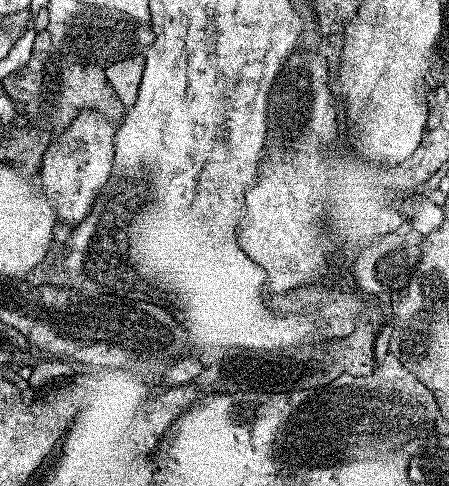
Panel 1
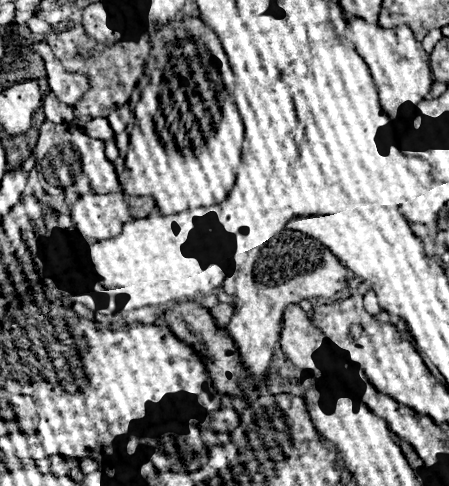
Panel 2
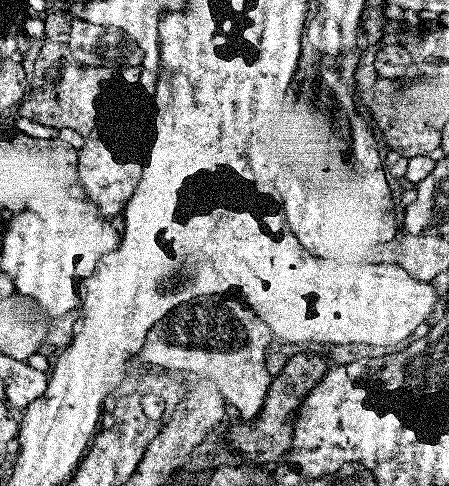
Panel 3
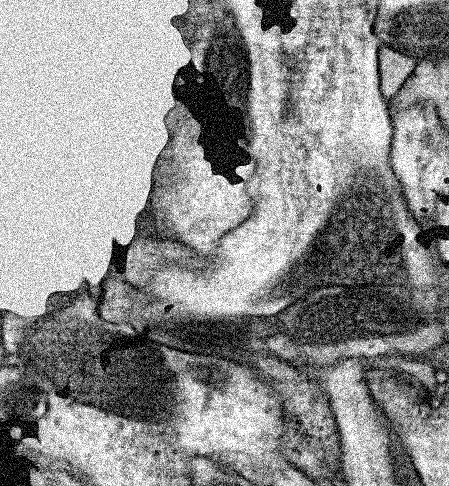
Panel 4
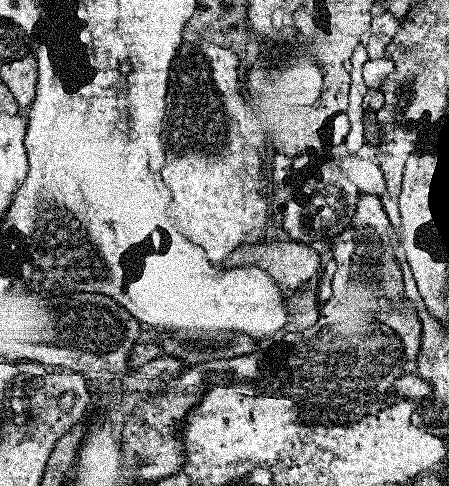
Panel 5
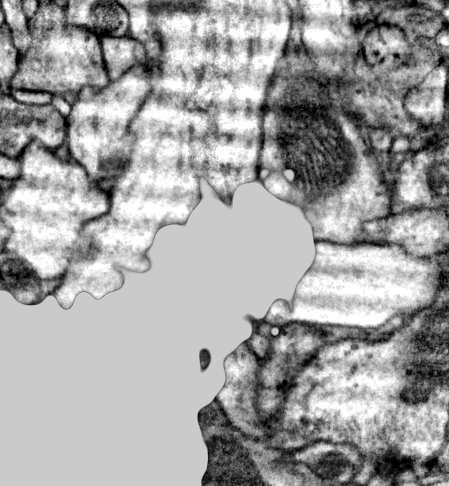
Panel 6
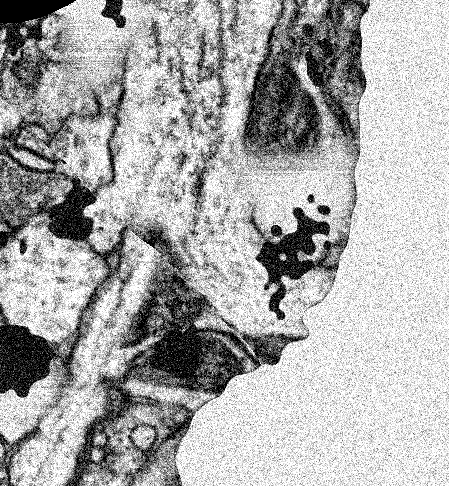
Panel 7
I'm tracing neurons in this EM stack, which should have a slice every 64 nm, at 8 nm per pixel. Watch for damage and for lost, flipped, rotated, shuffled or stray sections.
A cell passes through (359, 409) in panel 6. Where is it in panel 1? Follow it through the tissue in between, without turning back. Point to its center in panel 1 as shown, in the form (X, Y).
(316, 462)

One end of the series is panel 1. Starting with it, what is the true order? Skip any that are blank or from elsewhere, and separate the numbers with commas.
1, 4, 5, 7, 3, 2, 6

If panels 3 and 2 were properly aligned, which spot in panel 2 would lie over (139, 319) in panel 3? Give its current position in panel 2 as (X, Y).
(352, 243)

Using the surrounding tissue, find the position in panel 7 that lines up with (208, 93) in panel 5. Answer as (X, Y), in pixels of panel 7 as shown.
(293, 97)

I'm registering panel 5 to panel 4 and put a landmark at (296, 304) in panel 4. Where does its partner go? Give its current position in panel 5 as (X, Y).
(121, 312)

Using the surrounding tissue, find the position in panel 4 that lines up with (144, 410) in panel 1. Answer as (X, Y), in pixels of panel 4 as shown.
(318, 393)

